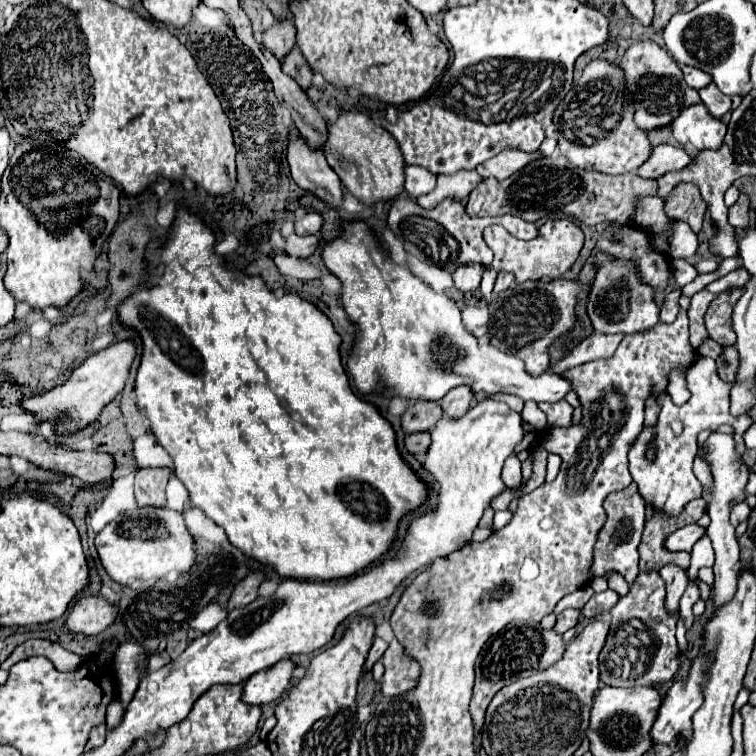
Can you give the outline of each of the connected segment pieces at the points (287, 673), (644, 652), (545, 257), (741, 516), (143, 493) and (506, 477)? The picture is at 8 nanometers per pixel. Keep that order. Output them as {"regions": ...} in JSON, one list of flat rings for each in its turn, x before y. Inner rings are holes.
{"regions":[[[283,658,271,668,255,672,251,678,243,682,243,696,241,696,243,702,251,706,275,702,283,694,283,690,289,686,293,668,295,664,289,658]],[[639,572,627,596,619,598,619,602,611,608,611,630,607,634,607,642,599,654,599,668,601,668,601,682,605,686,617,688,635,688,635,686,657,686,675,676,679,670,679,648,675,642,675,628,679,614,669,612,665,606,665,582,659,572]],[[547,220,541,230,539,236,535,240,519,240,515,236,511,236,503,226,487,226,485,228,485,242,487,246,495,252,495,260,493,260,493,268,499,272,513,272,517,282,527,282,527,280,543,280,543,278,559,278,563,276,577,260,583,242,585,242,585,234,583,230,573,222,573,220]],[[743,502,743,504,737,504,733,510,731,510,731,524,733,526,739,526,739,522,743,522,747,516,749,516,749,506]],[[141,468,135,474,135,496,137,504,143,506,165,506,165,488,167,488,169,468]],[[515,454,505,462,501,478,503,478,505,486,509,486,509,488,517,488,521,484,521,480,523,480,521,478,521,462,519,462,519,458]]]}

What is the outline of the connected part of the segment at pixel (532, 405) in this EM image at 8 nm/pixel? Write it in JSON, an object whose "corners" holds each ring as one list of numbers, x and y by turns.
{"corners":[[529,400,524,404,524,408,521,413,521,417,524,421,529,422,535,429,541,431,547,427,547,419,545,413,543,413,536,402]]}

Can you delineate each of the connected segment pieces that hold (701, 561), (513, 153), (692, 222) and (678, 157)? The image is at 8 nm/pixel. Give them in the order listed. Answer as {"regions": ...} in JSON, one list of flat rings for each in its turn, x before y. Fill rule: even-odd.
{"regions":[[[701,536,699,542,693,546,691,552,691,566,689,566,689,576,697,578,697,570,703,567,713,567,715,564,715,554,713,554,713,546,709,536]],[[505,148,497,156,493,156,491,160,479,164,477,172,483,178,495,176,497,180,505,180,505,178,509,178,511,174,515,174,517,170,521,170,523,166,527,166,531,160,535,160,539,156,541,156,541,152,529,154,529,152,523,152,523,150,517,150,517,148]],[[689,182,677,184,663,202,669,218,687,222,693,232,699,232,702,229,707,204,701,198,701,192,695,184,689,184]],[[661,144,661,146,653,148,649,160,637,172,643,178,659,178,667,172,683,170,685,166,691,164,691,160,693,160,693,156,689,156,683,148]]]}

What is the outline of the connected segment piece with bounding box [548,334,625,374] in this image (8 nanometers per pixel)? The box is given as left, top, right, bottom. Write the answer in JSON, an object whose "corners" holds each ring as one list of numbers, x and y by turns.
{"corners":[[591,334,585,342,581,342,567,358,563,358,557,363,551,363,548,369,559,374,567,368,573,368,583,362,583,358,595,360,595,358,607,358,613,356,619,342,625,338,625,334]]}

